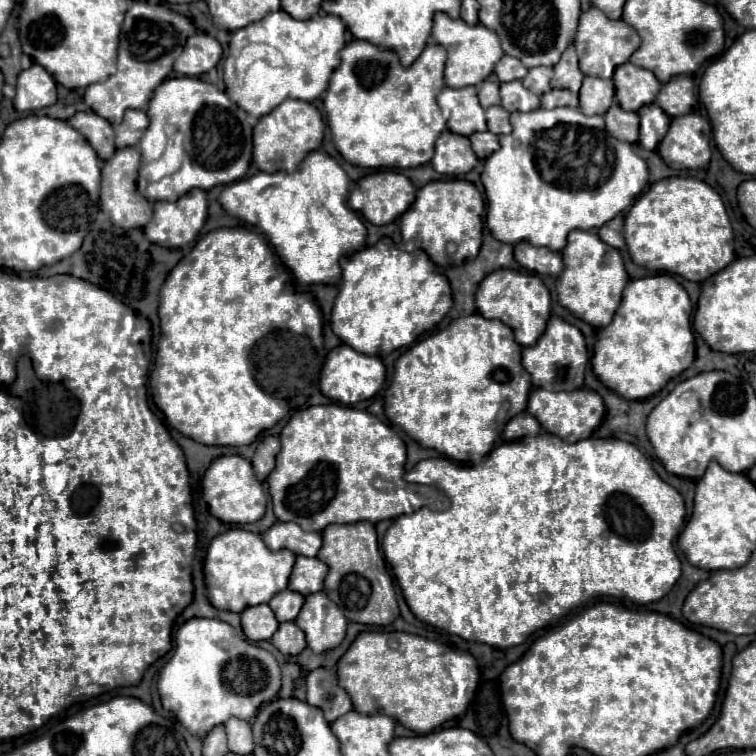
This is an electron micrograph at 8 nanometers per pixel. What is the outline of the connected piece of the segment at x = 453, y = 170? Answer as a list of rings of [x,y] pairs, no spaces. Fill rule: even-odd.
[[[444,130],[436,140],[436,152],[432,158],[432,166],[440,174],[458,176],[470,172],[478,164],[478,158],[470,146],[466,136]]]

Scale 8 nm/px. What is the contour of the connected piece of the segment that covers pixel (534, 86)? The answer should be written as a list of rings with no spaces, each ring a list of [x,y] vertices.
[[[536,66],[536,68],[530,68],[528,74],[524,76],[522,84],[532,90],[534,94],[544,94],[546,90],[550,90],[550,80],[552,80],[554,72],[550,66]]]

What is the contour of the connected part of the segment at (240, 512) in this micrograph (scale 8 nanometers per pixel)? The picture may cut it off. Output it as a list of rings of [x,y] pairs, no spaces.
[[[220,456],[216,458],[202,478],[204,500],[208,502],[210,514],[228,524],[250,524],[264,516],[266,512],[266,494],[262,484],[256,480],[252,464],[238,456]]]

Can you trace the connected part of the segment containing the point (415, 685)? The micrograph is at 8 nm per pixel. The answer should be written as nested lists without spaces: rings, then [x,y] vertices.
[[[362,632],[338,660],[338,684],[350,694],[354,710],[390,714],[418,734],[462,716],[478,689],[480,675],[472,654],[408,632]]]

